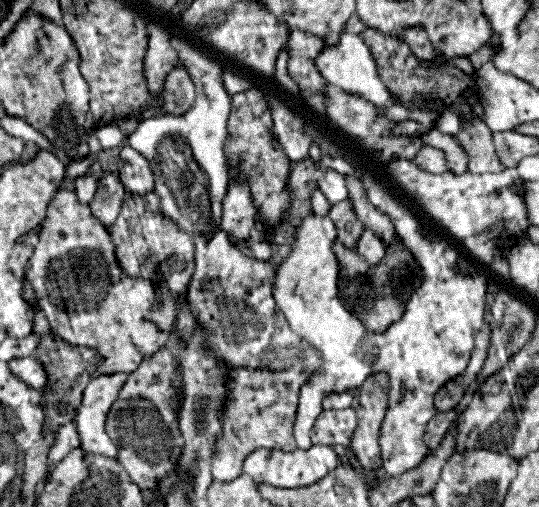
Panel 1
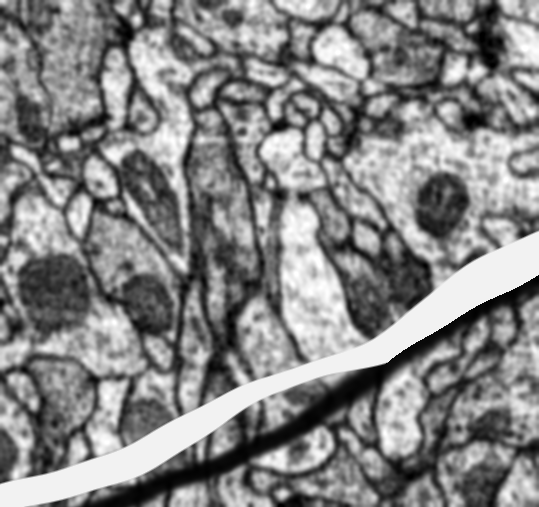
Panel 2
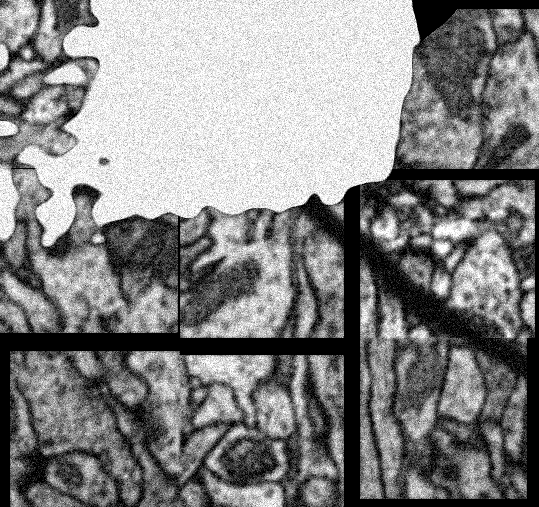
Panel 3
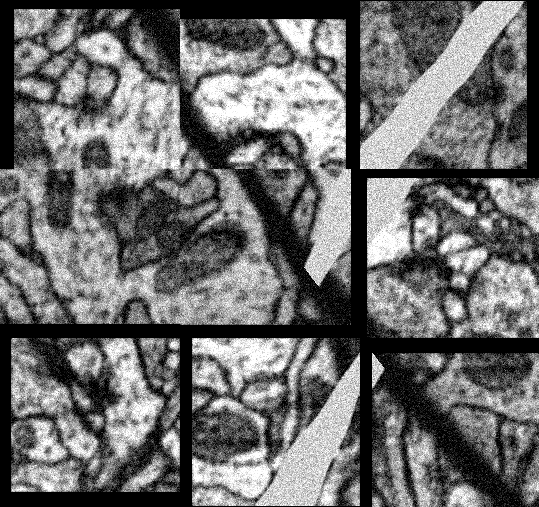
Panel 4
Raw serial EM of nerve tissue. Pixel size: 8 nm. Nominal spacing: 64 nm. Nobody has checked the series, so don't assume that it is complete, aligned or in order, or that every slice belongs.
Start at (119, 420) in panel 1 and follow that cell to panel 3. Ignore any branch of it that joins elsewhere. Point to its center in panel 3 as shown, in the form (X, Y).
(422, 364)

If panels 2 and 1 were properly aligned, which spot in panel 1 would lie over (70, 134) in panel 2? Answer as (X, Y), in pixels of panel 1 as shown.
(105, 126)

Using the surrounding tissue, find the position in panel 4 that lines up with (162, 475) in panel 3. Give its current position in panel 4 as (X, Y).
(114, 441)

